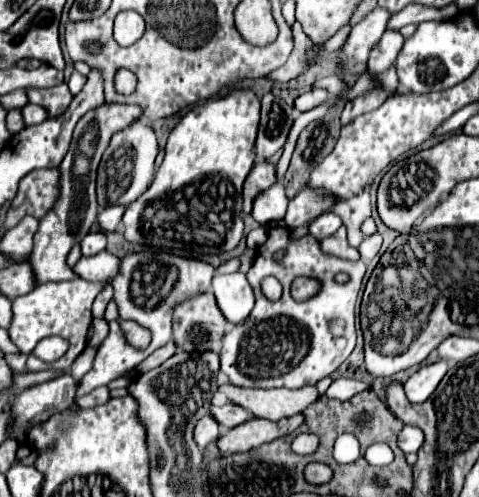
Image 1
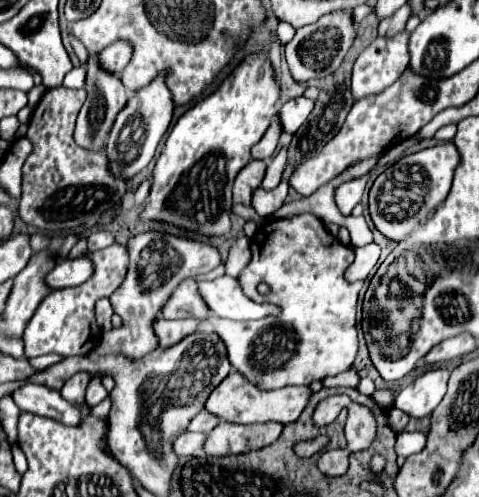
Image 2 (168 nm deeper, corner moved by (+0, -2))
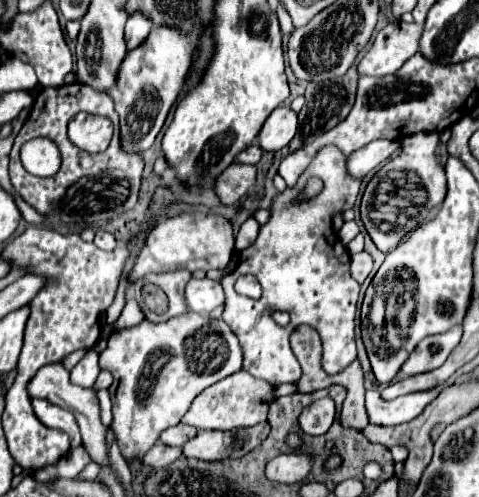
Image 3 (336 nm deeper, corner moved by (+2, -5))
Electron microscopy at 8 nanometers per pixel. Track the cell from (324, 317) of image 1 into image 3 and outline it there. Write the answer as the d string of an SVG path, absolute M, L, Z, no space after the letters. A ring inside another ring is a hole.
M332 144L320 148L298 182L272 200L272 206L268 208L270 218L260 226L256 242L240 252L234 272L222 280L226 294L222 318L236 330L236 336L244 346L244 370L252 376L266 380L268 384L296 382L296 378L300 378L300 364L288 342L292 330L300 324L318 330L322 338L322 368L328 374L340 372L356 358L354 314L360 284L350 276L350 254L334 232L332 218L336 212L354 206L358 190L360 178L348 174L346 156ZM312 176L324 182L324 190L310 202L294 204L294 196L304 188L306 178ZM242 272L252 272L258 278L262 286L262 296L258 300L240 296L234 290L234 282ZM272 312L288 312L292 322L288 326L278 326Z

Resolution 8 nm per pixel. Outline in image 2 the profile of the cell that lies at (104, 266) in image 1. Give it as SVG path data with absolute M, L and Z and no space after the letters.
M80 257L80 259L62 259L54 271L48 273L46 283L52 289L62 289L62 287L76 287L88 281L94 273L94 263L90 257Z

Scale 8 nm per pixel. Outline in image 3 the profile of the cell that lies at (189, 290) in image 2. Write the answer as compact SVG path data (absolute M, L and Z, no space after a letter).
M184 268L162 272L162 274L148 274L148 276L144 276L144 282L152 282L152 284L160 286L168 294L168 300L170 300L168 312L162 314L162 316L150 312L148 308L142 308L146 320L150 320L150 322L164 322L168 318L186 314L188 306L184 306L184 286L186 286L188 280L190 280L190 272L184 270Z

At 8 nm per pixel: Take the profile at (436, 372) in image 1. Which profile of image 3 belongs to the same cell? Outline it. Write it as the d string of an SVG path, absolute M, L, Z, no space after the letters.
M450 380L438 388L432 388L426 392L414 392L408 396L398 396L388 402L384 402L384 398L376 396L376 392L370 390L370 392L366 392L368 420L370 420L370 424L378 424L378 426L396 426L402 422L410 422L412 418L422 414L422 410L428 406L428 402L432 402L432 398L436 398L440 394L440 390L448 384L450 384Z

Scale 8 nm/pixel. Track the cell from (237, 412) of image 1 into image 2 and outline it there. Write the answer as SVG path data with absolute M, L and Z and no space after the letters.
M202 411L202 413L198 413L198 415L192 419L192 423L190 423L188 431L202 431L202 433L210 433L218 423L220 423L220 419L218 419L216 415L212 415L212 413L208 413L208 411Z

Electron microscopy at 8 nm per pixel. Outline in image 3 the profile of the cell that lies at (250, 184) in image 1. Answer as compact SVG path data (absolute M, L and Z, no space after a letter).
M230 164L222 174L216 176L214 192L226 206L238 202L248 188L256 182L256 168L250 164Z

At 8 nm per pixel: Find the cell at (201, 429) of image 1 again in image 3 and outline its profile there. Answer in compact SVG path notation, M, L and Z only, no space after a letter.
M154 444L144 456L142 456L142 464L148 466L148 468L164 468L164 466L170 466L176 458L180 456L180 448L170 448L170 446L164 446L164 444Z

